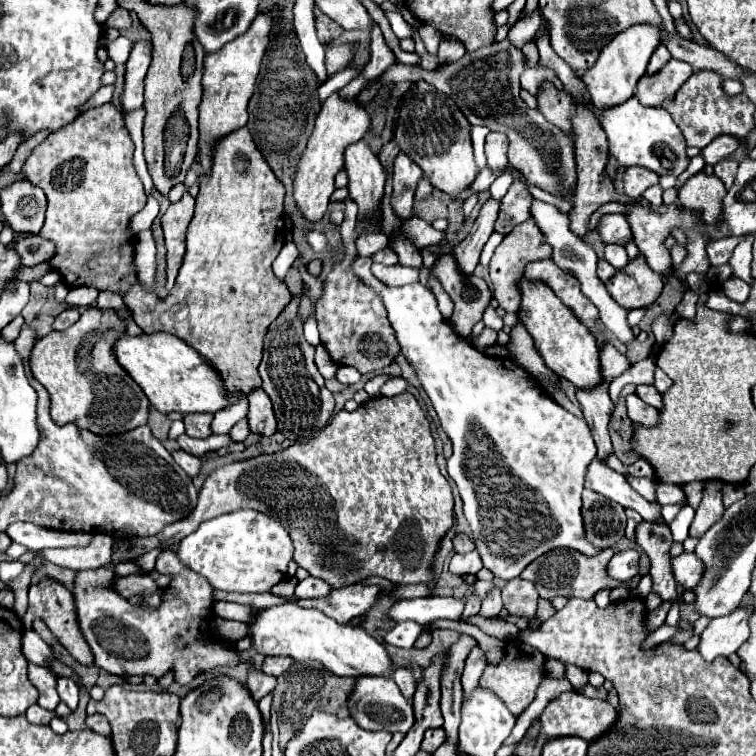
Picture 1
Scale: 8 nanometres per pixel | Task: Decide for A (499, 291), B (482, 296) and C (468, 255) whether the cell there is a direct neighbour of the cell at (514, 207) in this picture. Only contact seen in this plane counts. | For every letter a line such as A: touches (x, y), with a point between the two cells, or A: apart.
A: touches (516, 226)
B: apart
C: touches (497, 216)

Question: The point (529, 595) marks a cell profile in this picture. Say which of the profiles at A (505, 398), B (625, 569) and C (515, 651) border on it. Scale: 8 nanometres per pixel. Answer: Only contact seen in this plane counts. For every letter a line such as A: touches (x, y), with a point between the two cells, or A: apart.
A: touches (513, 578)
B: apart
C: apart

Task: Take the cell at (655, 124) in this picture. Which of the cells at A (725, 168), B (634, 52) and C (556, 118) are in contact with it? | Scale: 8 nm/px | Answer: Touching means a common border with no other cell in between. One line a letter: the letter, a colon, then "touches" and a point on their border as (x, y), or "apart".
A: apart
B: touches (617, 104)
C: apart

